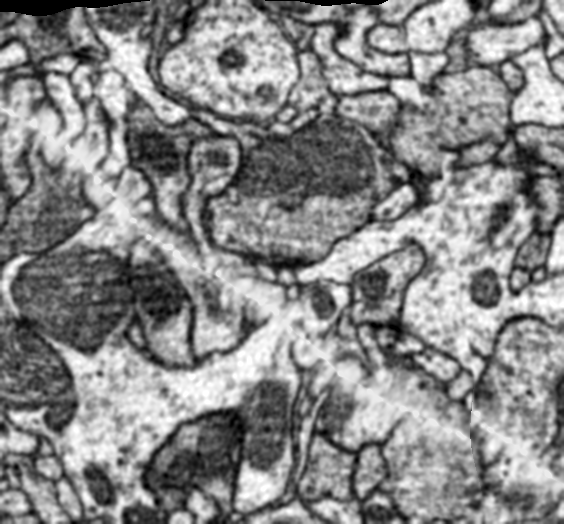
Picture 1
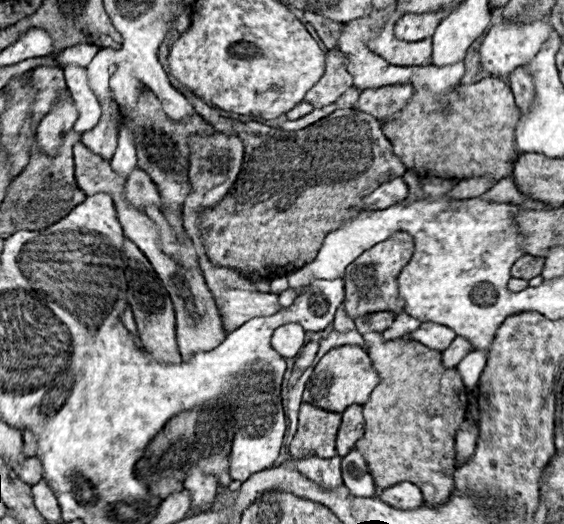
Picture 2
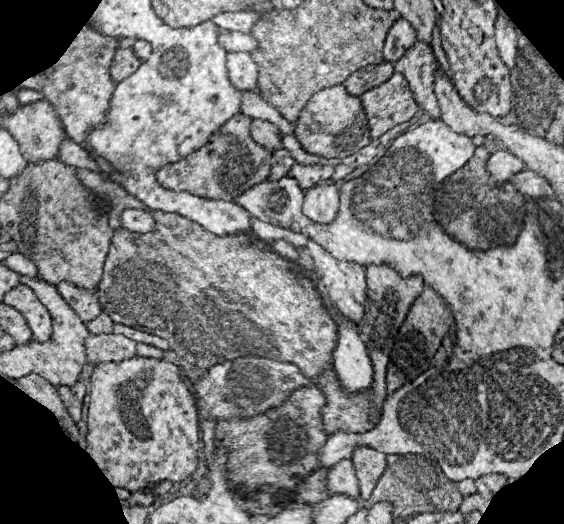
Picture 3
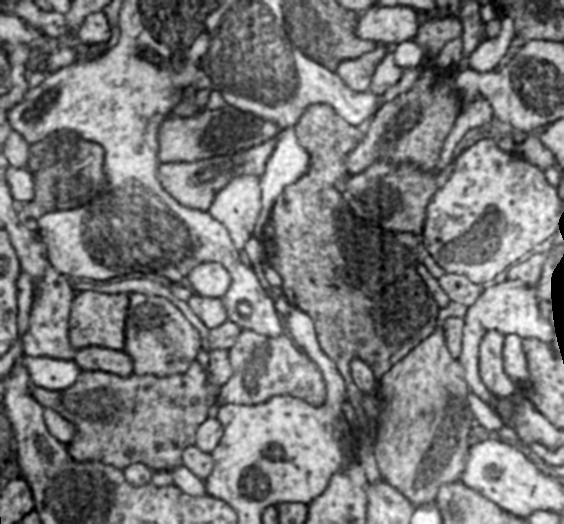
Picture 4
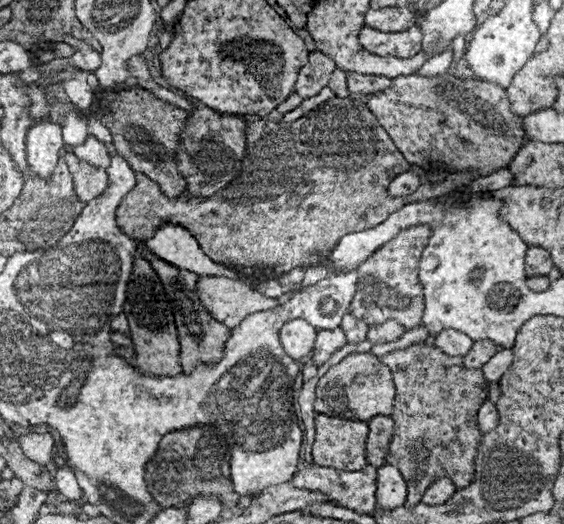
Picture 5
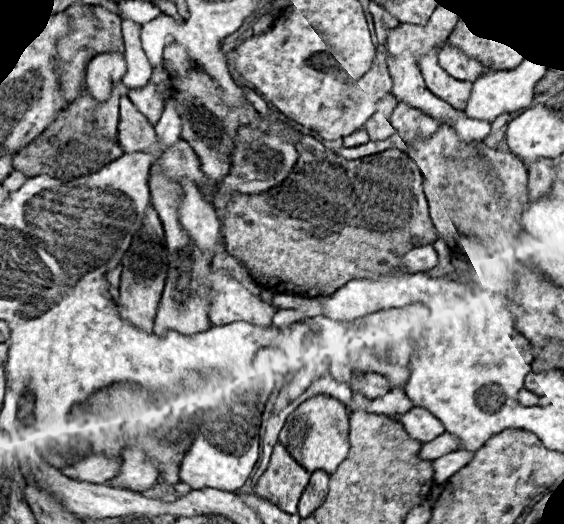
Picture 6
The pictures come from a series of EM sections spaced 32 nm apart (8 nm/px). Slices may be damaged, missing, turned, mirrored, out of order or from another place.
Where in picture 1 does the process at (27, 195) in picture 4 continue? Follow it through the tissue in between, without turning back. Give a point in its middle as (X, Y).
(206, 512)

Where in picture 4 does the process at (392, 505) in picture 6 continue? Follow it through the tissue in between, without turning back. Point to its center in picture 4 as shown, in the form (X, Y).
(148, 419)

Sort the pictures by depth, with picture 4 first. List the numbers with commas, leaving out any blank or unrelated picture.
4, 5, 3, 6, 2, 1

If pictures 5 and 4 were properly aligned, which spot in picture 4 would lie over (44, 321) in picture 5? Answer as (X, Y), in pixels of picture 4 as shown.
(216, 27)

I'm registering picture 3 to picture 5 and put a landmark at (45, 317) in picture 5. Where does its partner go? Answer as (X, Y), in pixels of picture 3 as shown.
(474, 418)

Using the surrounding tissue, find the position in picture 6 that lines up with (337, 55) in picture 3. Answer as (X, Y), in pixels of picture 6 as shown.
(350, 496)

